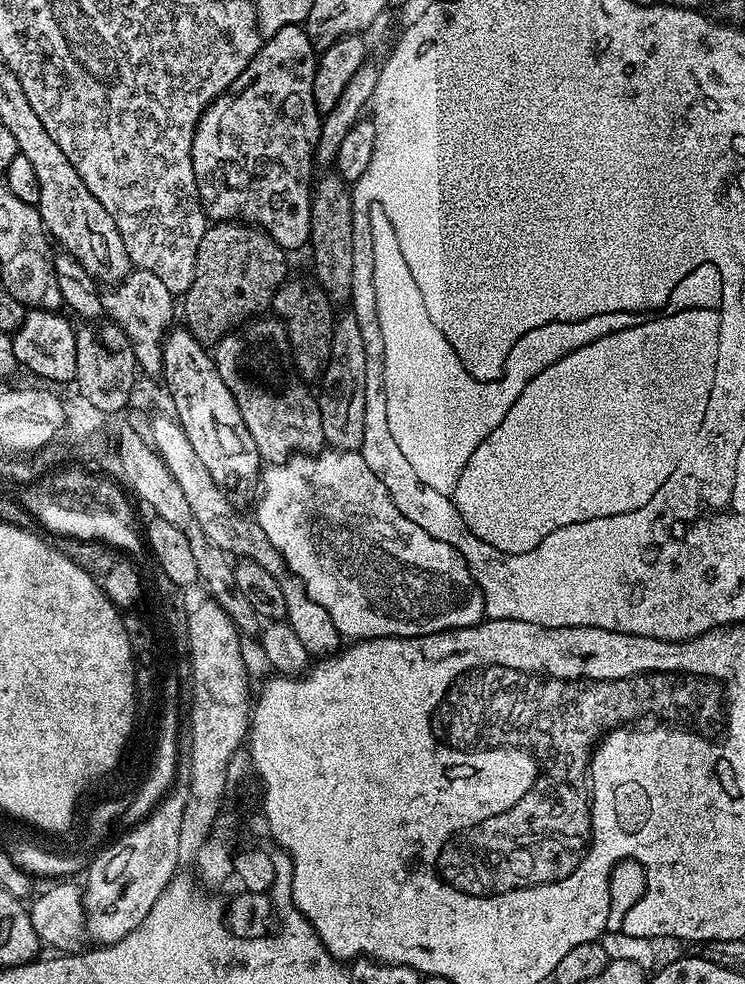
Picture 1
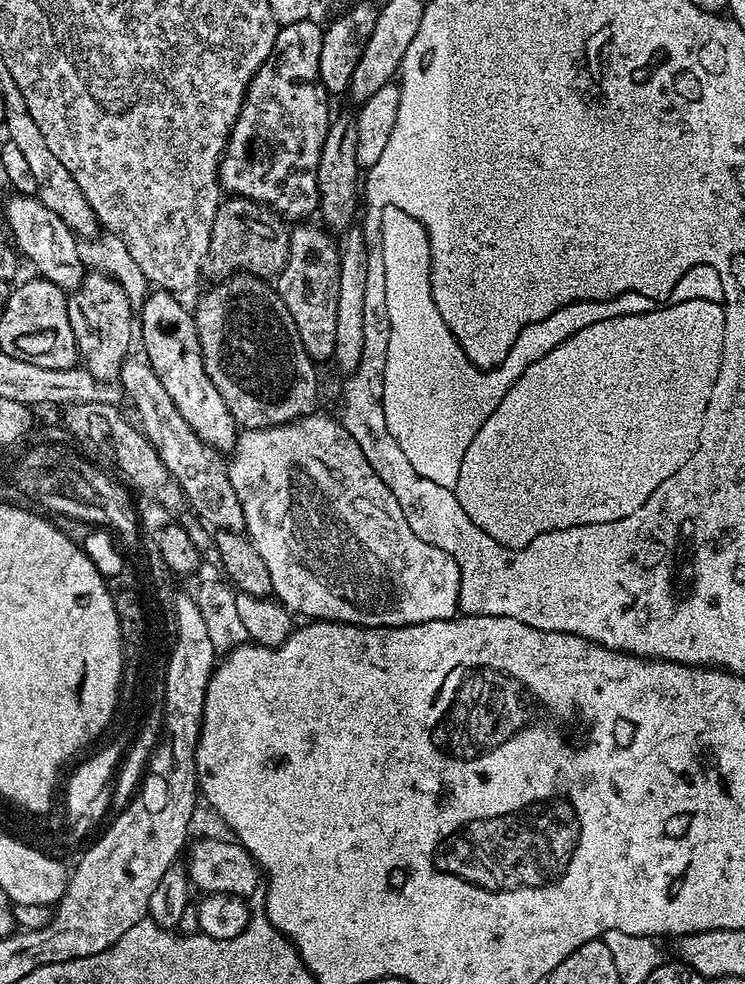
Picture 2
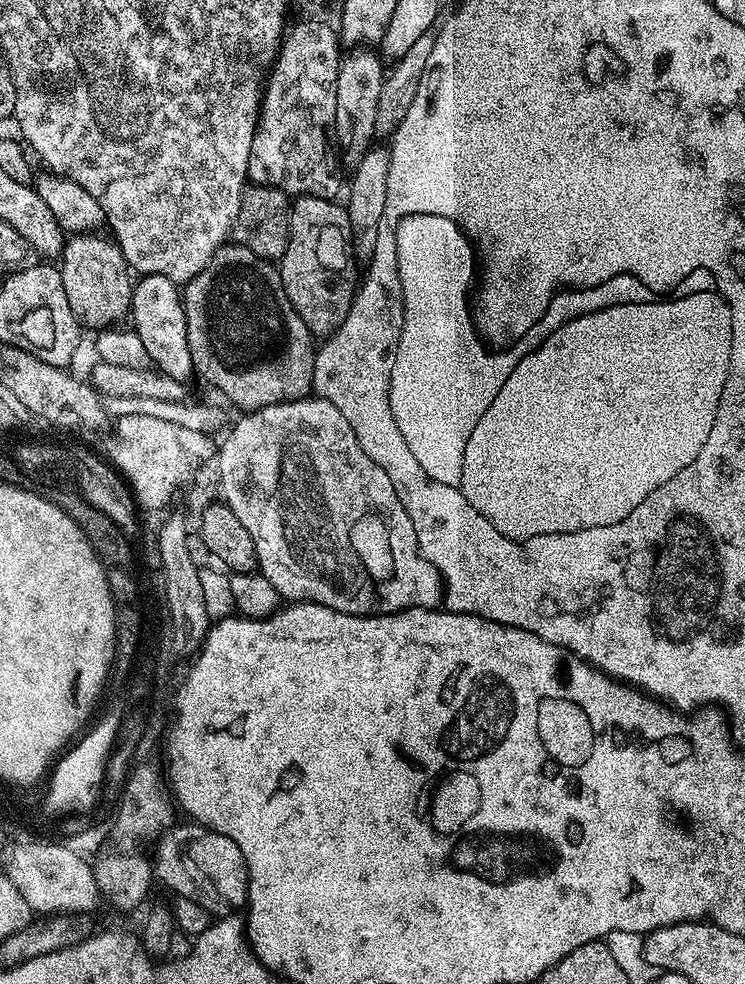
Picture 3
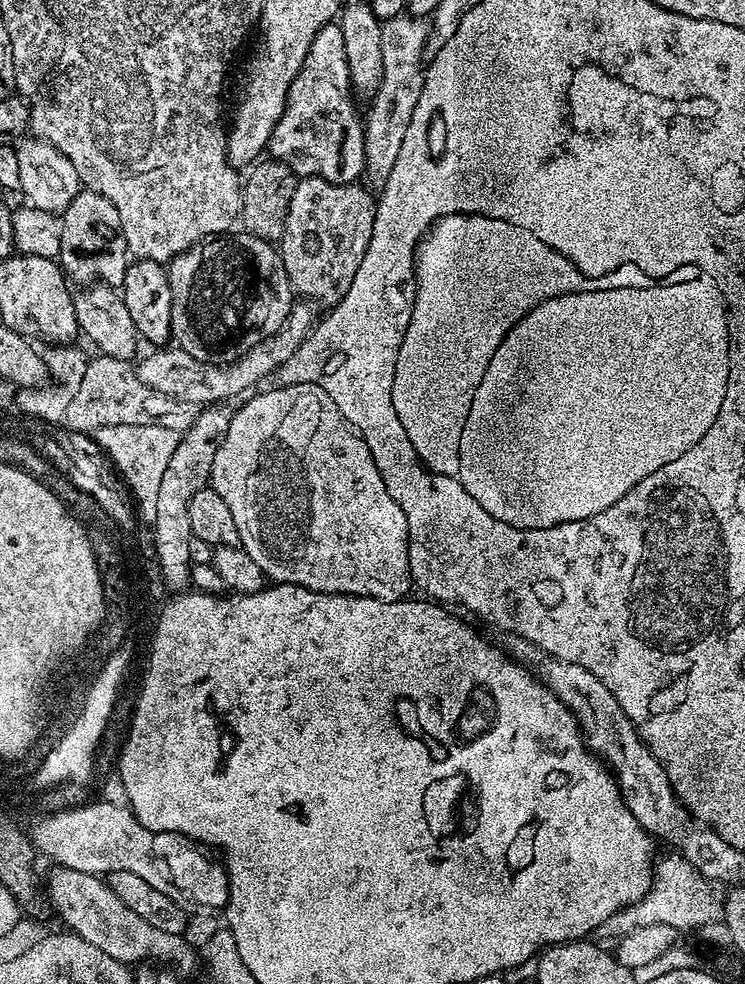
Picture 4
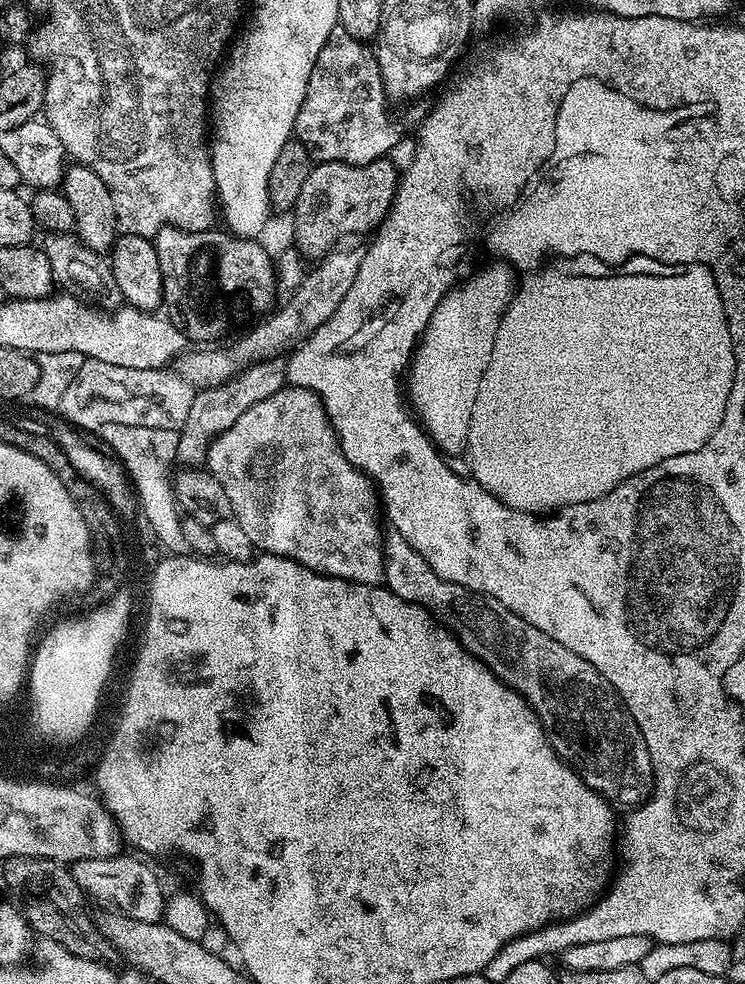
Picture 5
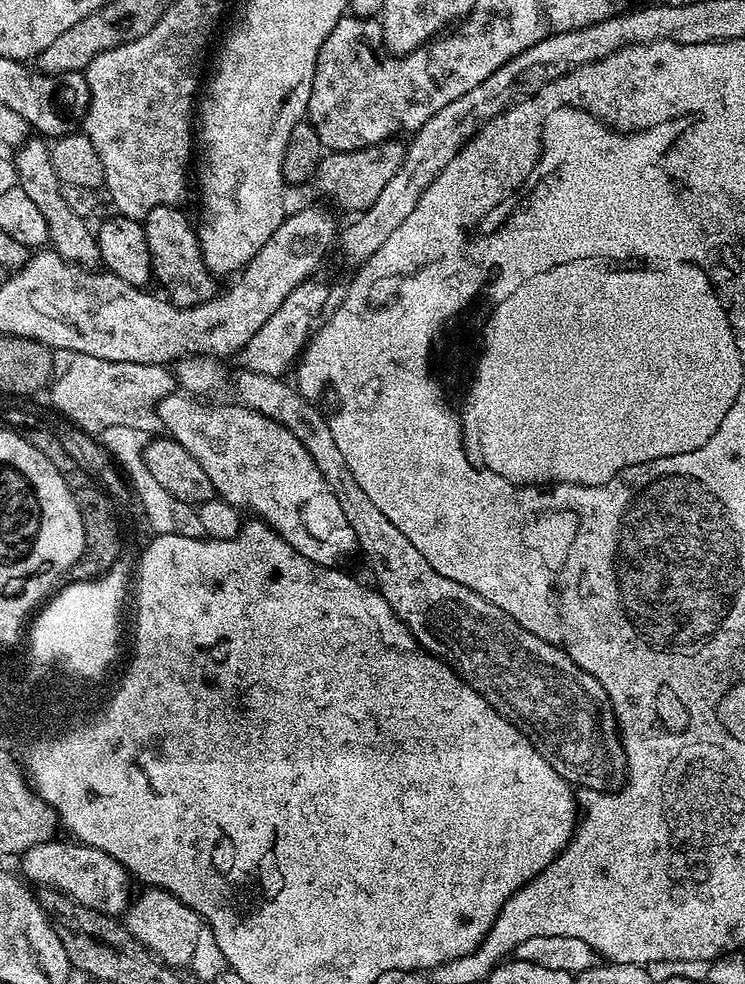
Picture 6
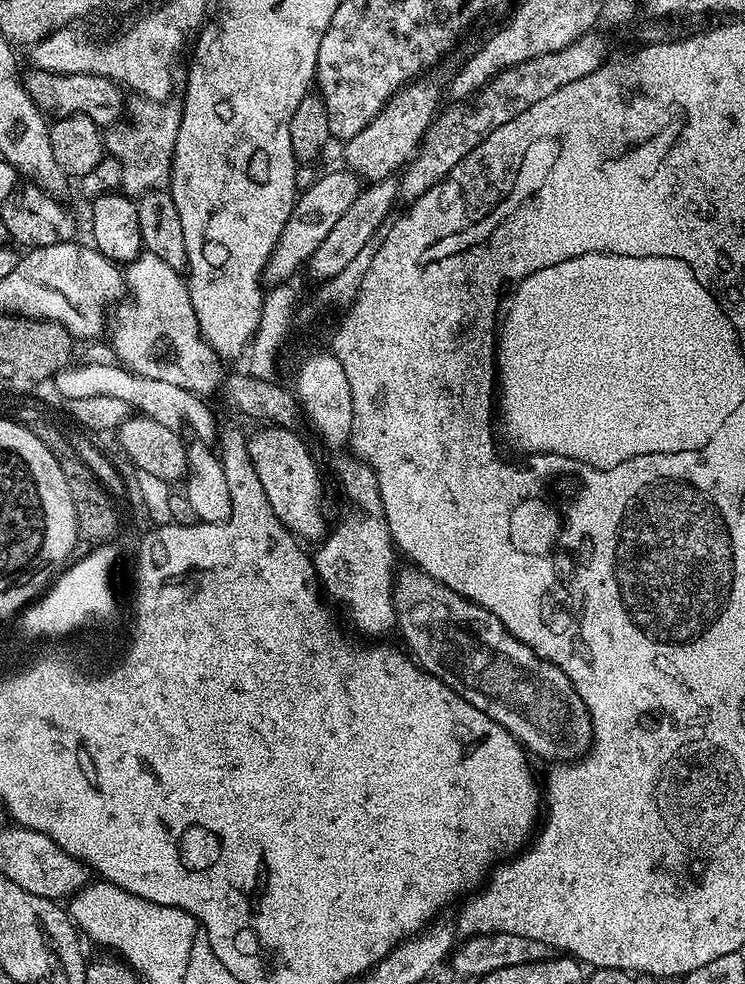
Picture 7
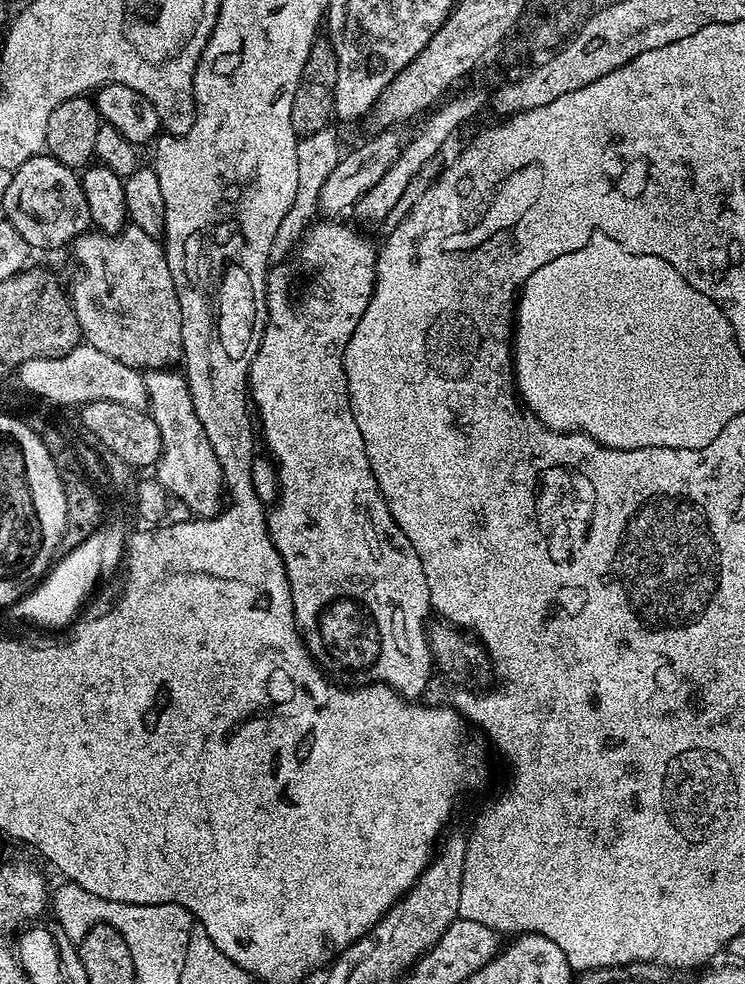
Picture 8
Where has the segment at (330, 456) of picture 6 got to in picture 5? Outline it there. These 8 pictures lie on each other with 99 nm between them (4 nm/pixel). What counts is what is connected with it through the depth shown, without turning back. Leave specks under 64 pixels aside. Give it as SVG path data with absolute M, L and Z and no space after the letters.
M394 530L389 531L389 536L387 533L383 537L382 547L384 550L383 583L387 588L406 602L421 604L438 624L455 636L458 643L471 656L483 662L495 674L497 680L501 680L516 691L527 702L536 719L544 727L548 734L548 741L551 742L560 759L578 773L588 788L592 788L617 809L631 810L648 799L654 785L648 778L648 765L651 764L650 750L646 750L640 725L634 722L628 707L620 701L620 695L610 686L610 682L602 678L602 674L598 674L598 670L594 670L590 662L578 658L574 650L566 650L562 642L554 642L554 638L538 630L538 626L534 626L531 620L518 618L518 614L514 614L494 598L438 578L438 574L434 574L426 558L422 558L422 554L418 554L418 550L414 550L414 546L410 546L410 542L402 538L402 534Z

